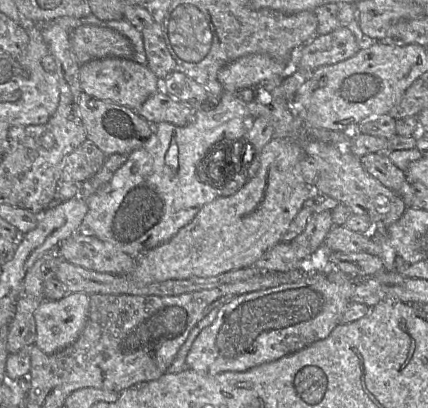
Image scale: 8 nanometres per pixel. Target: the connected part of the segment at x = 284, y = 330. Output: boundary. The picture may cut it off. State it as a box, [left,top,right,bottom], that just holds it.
[186,270,358,376]

